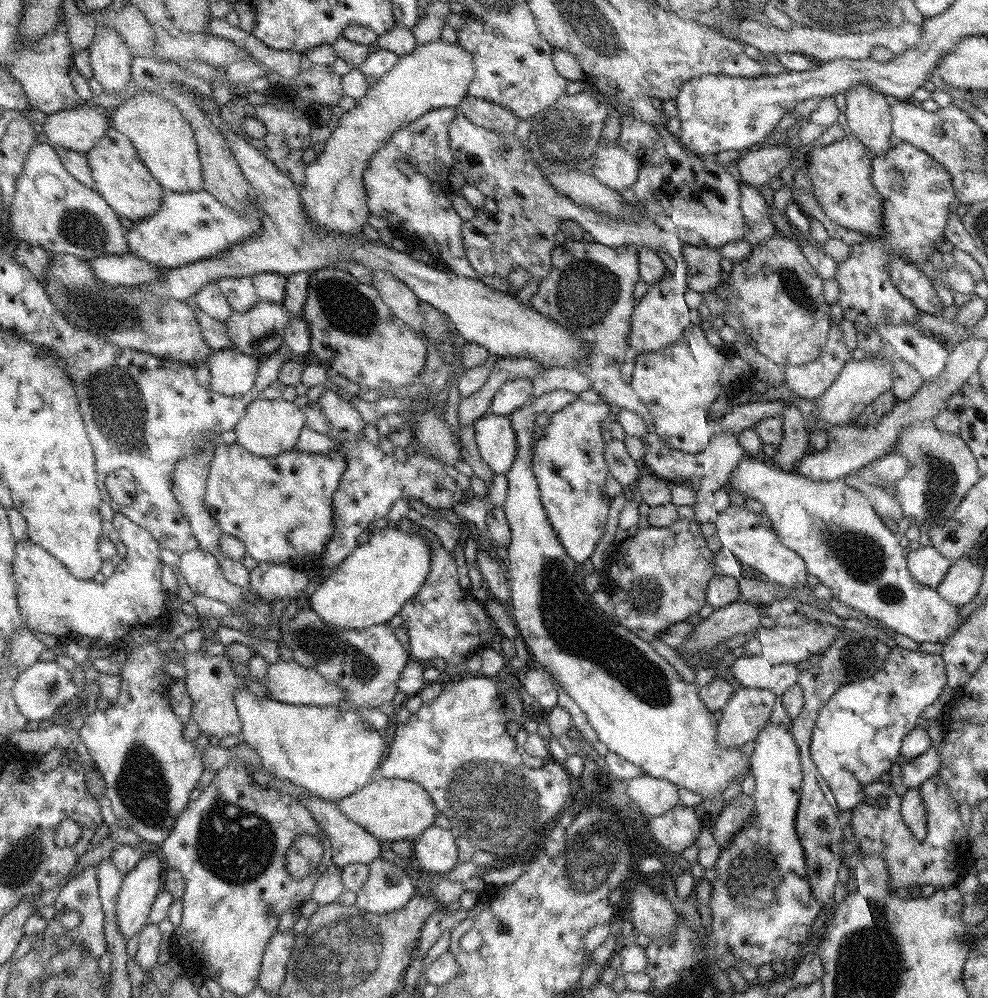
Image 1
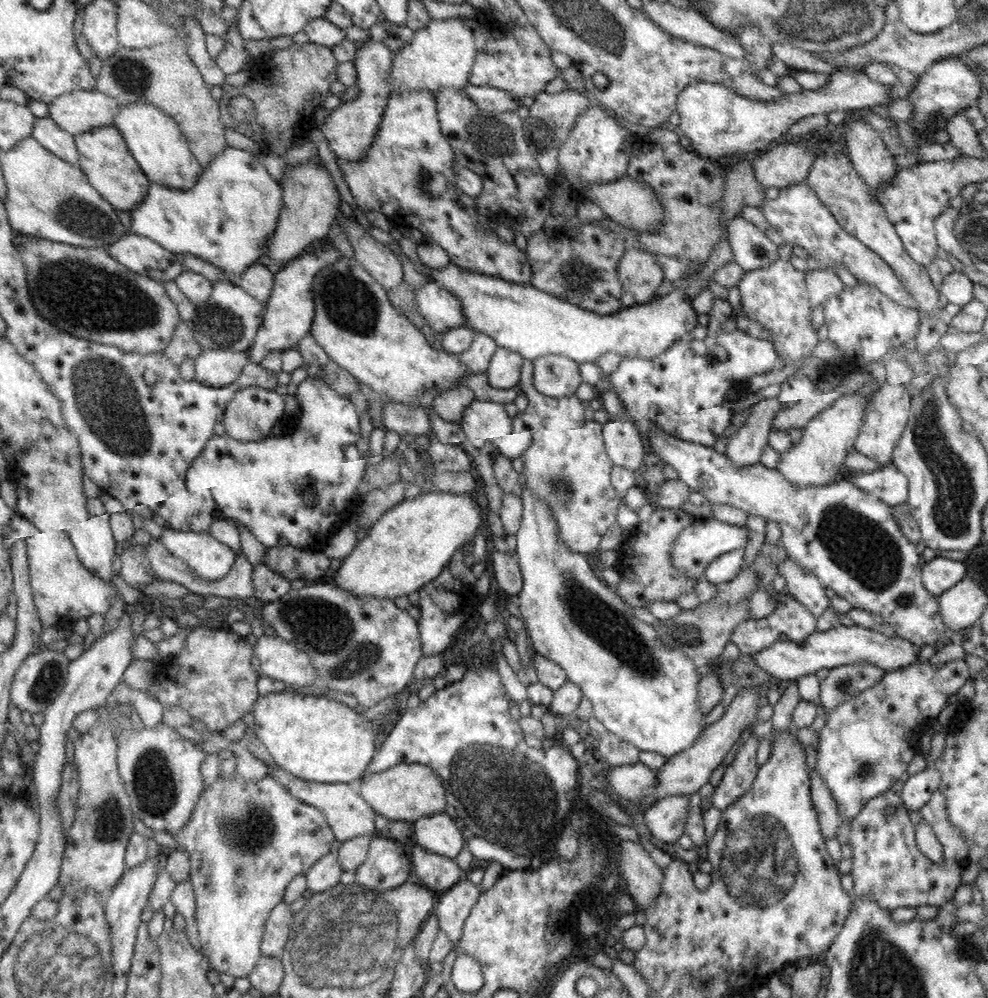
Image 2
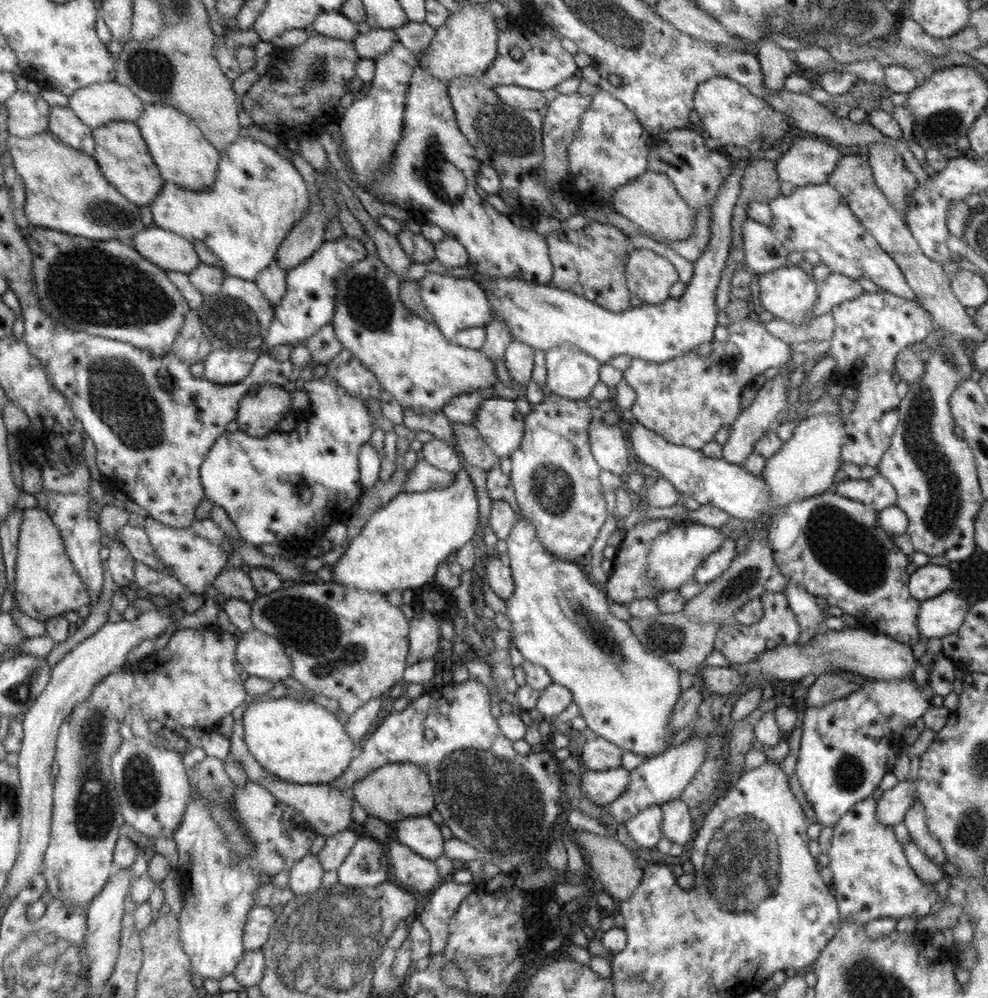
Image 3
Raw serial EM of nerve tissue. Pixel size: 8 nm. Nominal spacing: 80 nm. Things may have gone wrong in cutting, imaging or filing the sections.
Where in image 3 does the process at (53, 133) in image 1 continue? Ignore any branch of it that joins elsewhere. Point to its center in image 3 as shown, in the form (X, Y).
(96, 105)

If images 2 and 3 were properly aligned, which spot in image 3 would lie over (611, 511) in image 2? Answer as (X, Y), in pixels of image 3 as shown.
(600, 514)

